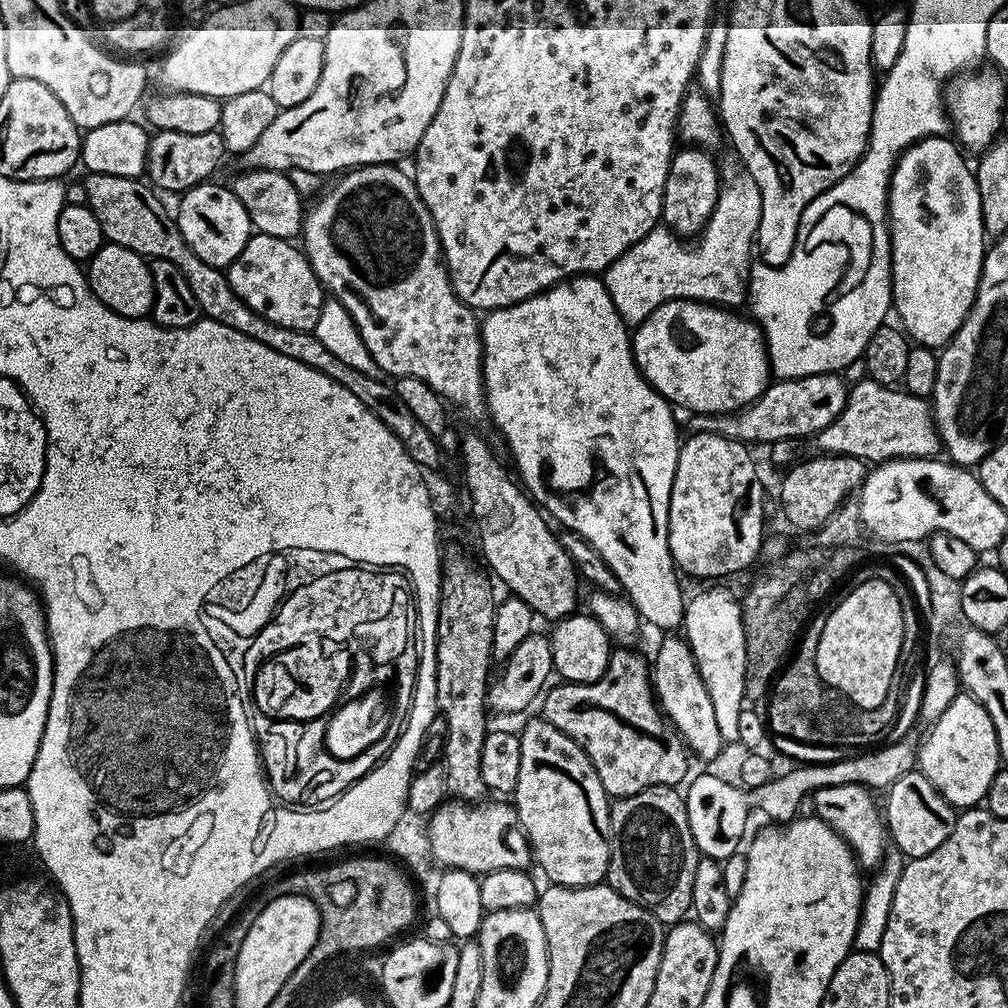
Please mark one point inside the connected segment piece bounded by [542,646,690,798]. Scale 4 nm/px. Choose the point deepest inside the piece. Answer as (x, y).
(617, 720)

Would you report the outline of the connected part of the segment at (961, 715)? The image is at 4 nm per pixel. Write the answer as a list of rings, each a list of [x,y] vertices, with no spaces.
[[[967,694],[956,696],[954,702],[950,702],[946,714],[942,714],[942,718],[938,718],[938,722],[934,722],[932,727],[927,729],[918,749],[918,769],[937,788],[942,798],[956,810],[977,807],[990,790],[990,782],[994,782],[994,774],[1001,771],[1001,768],[994,722],[990,722],[990,714],[986,714],[983,706]]]

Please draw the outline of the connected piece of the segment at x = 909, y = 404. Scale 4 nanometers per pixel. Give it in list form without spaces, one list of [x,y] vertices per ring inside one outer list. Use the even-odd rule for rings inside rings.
[[[861,378],[857,384],[853,383],[848,390],[848,401],[842,410],[842,414],[838,414],[838,418],[834,418],[834,422],[830,422],[830,426],[826,426],[826,430],[822,430],[814,437],[814,444],[817,444],[819,451],[824,454],[834,456],[853,456],[865,462],[883,462],[886,460],[926,460],[935,457],[941,451],[940,432],[936,429],[936,418],[932,414],[932,405],[925,397],[911,396],[909,392],[901,390],[896,386],[887,384],[879,384],[867,378]]]

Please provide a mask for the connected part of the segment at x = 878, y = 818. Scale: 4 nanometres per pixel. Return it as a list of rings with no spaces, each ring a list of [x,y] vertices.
[[[843,784],[842,786],[826,786],[819,788],[811,797],[815,815],[824,820],[852,848],[856,859],[864,870],[872,870],[883,861],[886,855],[886,823],[882,815],[881,805],[871,791],[863,784]]]

